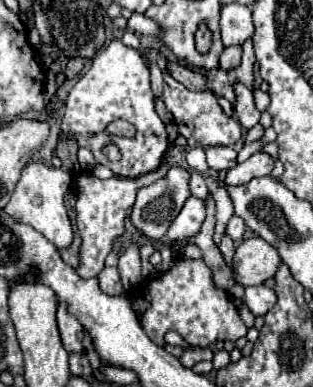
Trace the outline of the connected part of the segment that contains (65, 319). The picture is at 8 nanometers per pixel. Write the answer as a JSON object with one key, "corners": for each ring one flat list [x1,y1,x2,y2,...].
{"corners":[[59,304,59,308,57,308,57,326,59,326,59,332,61,332,61,340,63,340,65,350,67,352,81,354,83,352,83,346,81,346,83,326,79,324,79,320,75,316,71,316,67,312,67,306,65,304]]}

